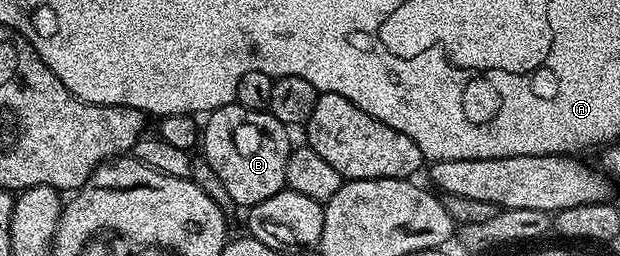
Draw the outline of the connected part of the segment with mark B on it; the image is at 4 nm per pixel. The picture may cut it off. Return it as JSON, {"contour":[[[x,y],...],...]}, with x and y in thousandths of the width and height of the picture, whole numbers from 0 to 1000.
{"contour":[[[376,402],[339,441],[332,469],[324,500],[324,605],[344,648],[353,699],[363,719],[374,801],[392,797],[394,816],[402,816],[415,789],[427,789],[427,773],[440,773],[440,758],[458,746],[463,621],[469,613],[473,559],[463,535],[465,504],[447,457],[439,453],[435,434],[416,438]]]}

